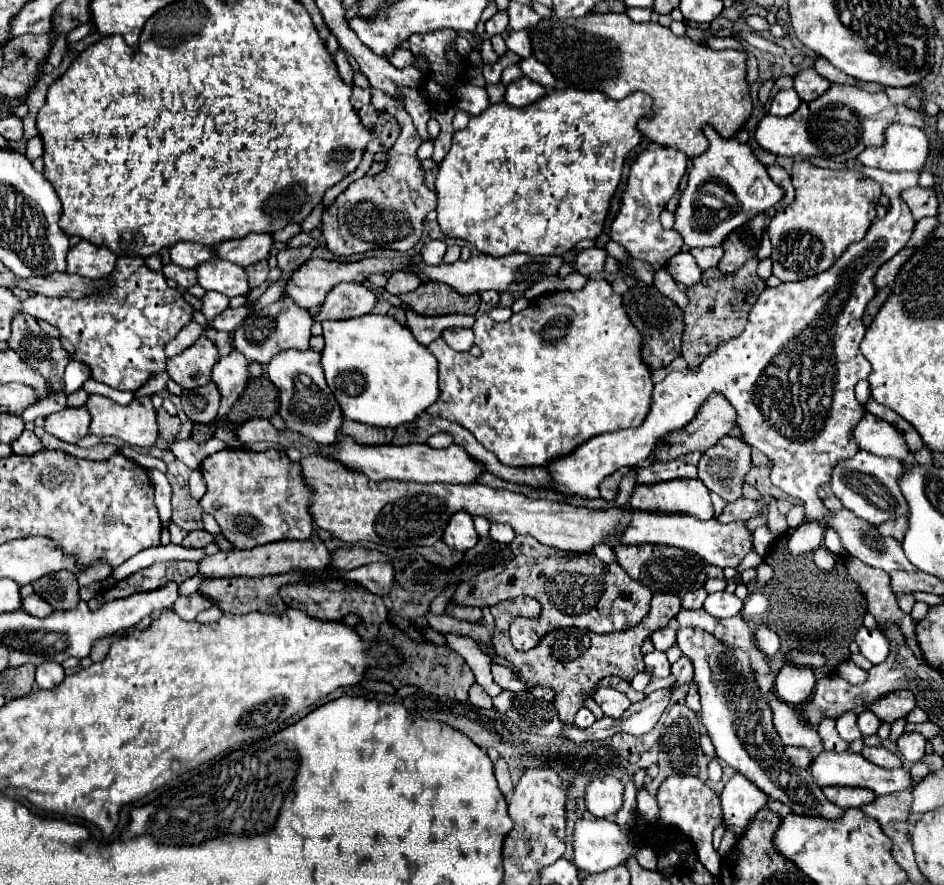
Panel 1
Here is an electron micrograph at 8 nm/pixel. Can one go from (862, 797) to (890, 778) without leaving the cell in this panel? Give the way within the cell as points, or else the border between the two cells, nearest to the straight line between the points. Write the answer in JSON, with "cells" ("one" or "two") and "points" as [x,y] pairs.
{"cells":"two","points":[[823,790],[824,788],[829,788],[832,786],[867,788],[871,791],[874,791],[876,793],[876,796]]}

